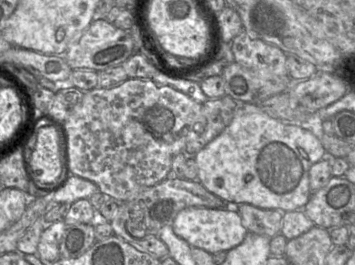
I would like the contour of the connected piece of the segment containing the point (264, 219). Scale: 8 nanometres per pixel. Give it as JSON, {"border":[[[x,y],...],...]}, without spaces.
{"border":[[[240,204],[236,208],[242,225],[248,232],[273,238],[280,233],[283,211],[276,209],[261,209],[251,204]]]}

